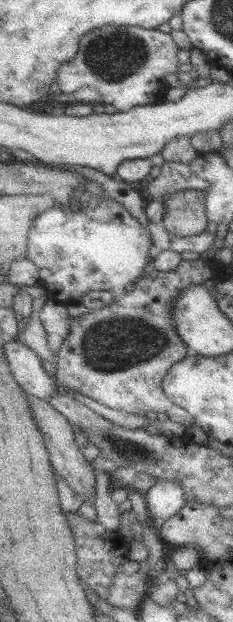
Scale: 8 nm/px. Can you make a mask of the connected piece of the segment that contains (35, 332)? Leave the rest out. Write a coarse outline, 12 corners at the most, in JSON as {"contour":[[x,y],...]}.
{"contour":[[34,299],[33,314],[22,319],[17,340],[50,363],[48,332],[41,318],[49,299]]}

